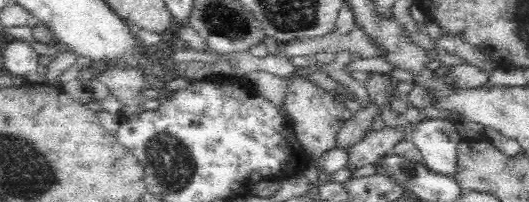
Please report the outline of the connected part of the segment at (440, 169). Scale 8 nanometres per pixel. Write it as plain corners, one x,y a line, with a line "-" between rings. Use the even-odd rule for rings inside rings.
423,117
418,129
410,137
423,156
423,163
435,173
454,178
458,174
458,145
463,142
454,123
446,119
426,119

